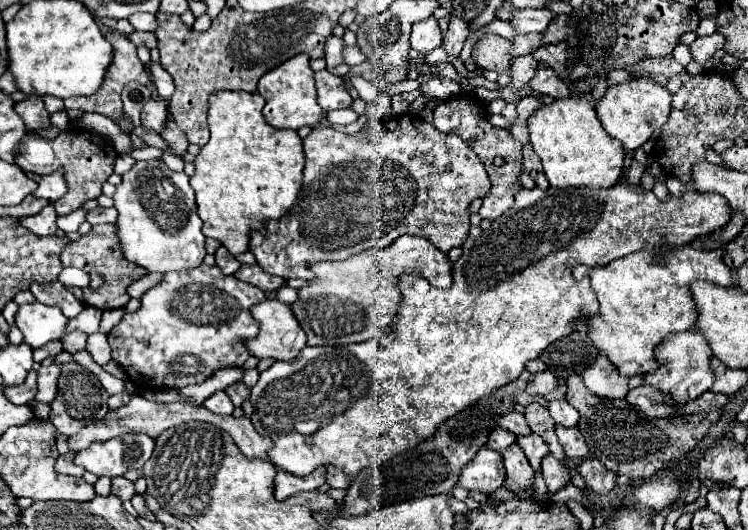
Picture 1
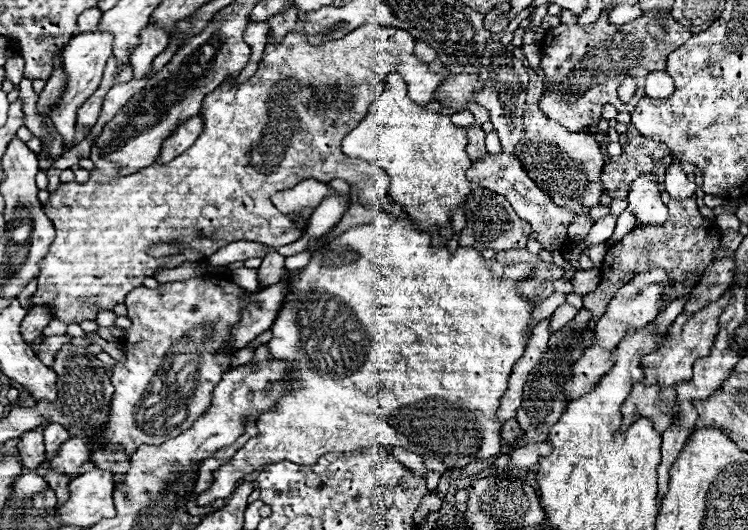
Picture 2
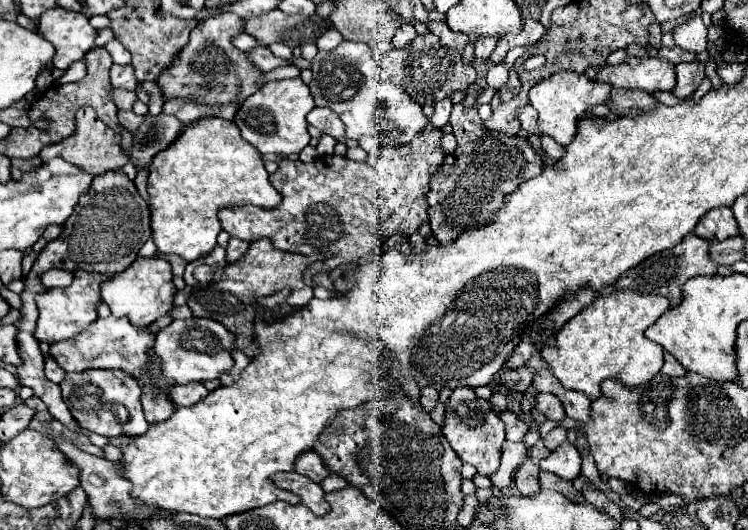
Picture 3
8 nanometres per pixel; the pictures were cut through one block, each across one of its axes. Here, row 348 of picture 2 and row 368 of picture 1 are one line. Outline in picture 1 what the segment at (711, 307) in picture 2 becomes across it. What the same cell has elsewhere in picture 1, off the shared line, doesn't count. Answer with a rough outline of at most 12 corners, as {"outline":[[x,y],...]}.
{"outline":[[700,332],[668,336],[644,376],[676,404],[710,390],[712,352]]}

